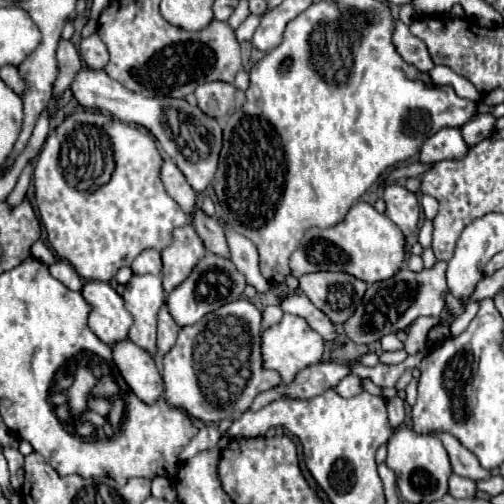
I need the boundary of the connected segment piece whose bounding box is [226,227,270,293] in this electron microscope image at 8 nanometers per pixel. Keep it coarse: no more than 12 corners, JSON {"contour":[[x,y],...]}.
{"contour":[[226,227],[230,259],[258,293],[270,283],[260,275],[250,239]]}

